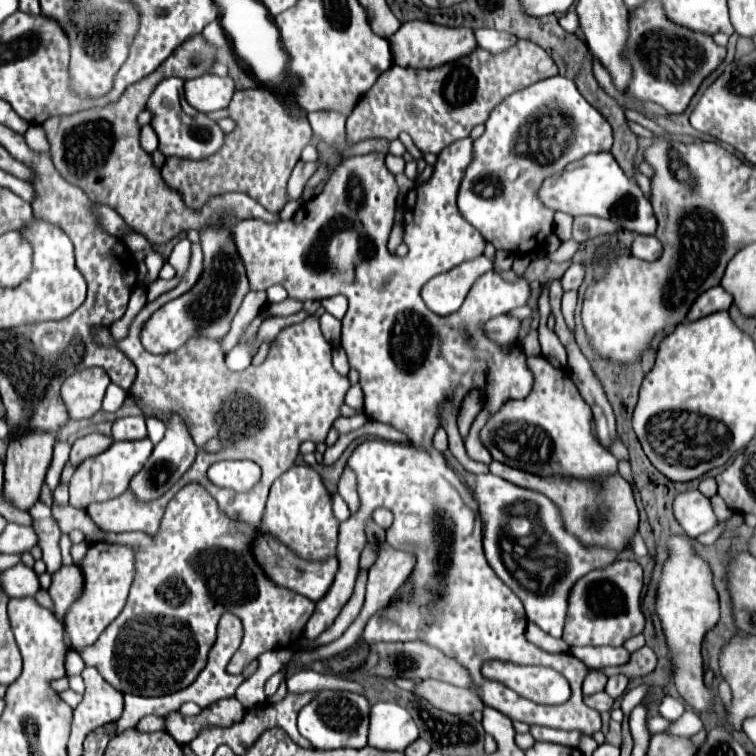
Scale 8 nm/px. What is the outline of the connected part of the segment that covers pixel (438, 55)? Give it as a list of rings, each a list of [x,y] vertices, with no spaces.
[[[412,20],[404,22],[398,32],[394,32],[390,38],[390,50],[394,56],[394,64],[404,68],[436,68],[440,64],[458,60],[460,56],[470,54],[476,48],[476,38],[472,28],[448,28],[426,20]]]

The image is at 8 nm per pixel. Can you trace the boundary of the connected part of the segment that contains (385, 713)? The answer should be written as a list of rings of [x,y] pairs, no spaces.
[[[378,702],[370,710],[368,744],[378,750],[404,752],[418,738],[418,728],[406,708],[396,702]]]

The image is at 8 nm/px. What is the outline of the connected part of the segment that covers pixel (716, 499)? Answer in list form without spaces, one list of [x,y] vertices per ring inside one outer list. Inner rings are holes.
[[[718,494],[714,495],[711,499],[711,505],[718,520],[723,521],[728,519],[733,511],[728,508],[724,500]]]

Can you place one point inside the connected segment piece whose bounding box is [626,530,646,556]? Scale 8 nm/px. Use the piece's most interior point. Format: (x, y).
(637, 544)

